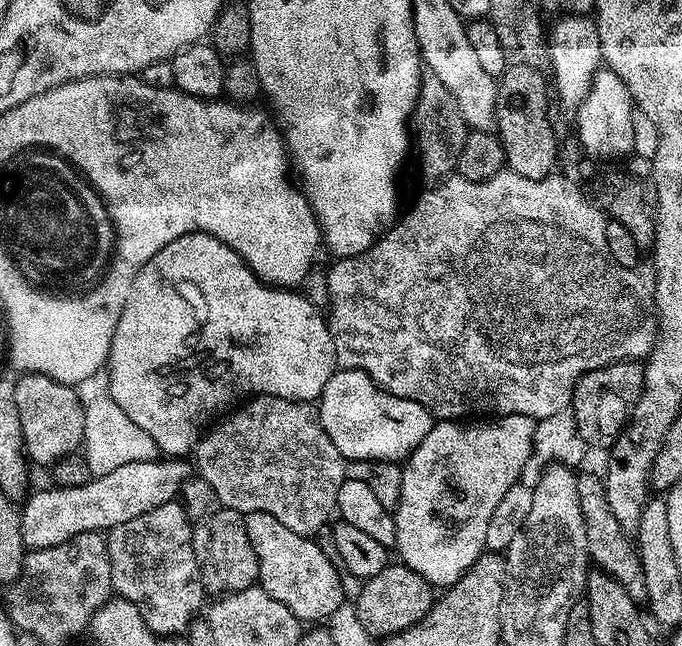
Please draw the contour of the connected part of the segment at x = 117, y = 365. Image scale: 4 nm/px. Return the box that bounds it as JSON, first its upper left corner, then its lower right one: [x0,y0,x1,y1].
[106,232,338,458]

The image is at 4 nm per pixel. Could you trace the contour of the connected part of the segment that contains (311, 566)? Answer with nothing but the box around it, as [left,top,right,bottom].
[244,512,345,622]

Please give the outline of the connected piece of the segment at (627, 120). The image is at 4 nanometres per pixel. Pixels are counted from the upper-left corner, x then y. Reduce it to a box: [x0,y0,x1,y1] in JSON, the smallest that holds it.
[574,72,634,160]

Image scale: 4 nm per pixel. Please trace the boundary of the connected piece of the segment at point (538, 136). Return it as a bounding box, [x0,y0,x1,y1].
[494,63,558,180]

